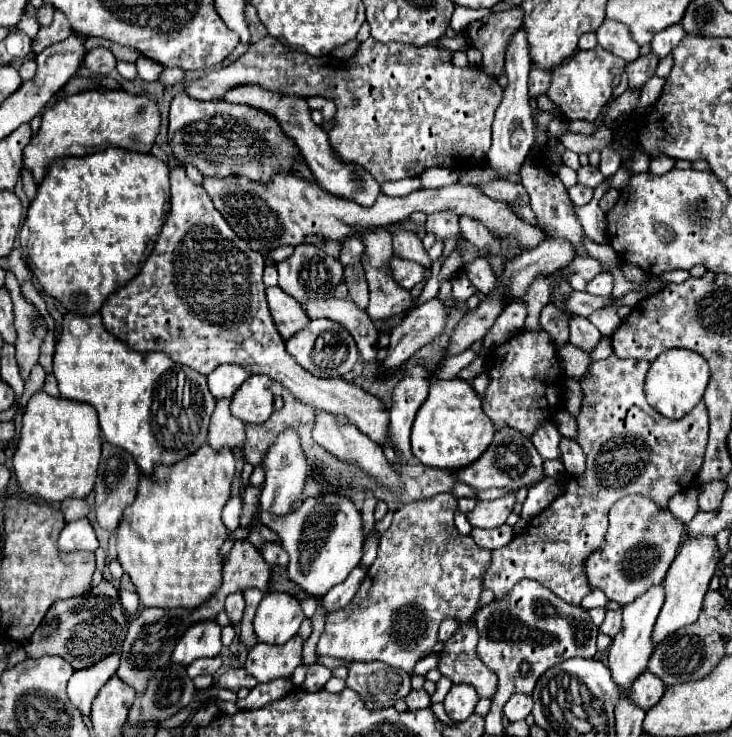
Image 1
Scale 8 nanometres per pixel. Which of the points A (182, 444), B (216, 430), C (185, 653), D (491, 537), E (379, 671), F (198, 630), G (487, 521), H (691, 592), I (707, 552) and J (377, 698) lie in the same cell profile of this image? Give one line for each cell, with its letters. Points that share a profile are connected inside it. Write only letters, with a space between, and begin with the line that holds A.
A
B
C F
D
E J
G
H I

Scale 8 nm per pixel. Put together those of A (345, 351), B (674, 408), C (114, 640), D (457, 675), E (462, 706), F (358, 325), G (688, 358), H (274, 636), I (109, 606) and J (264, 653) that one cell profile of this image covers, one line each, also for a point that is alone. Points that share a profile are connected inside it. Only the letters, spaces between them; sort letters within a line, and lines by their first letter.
A
B G
C I
D
E
F
H
J

